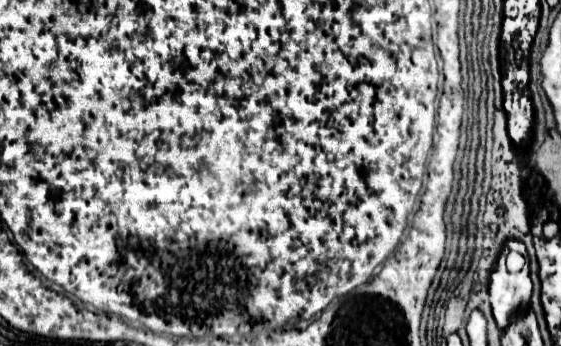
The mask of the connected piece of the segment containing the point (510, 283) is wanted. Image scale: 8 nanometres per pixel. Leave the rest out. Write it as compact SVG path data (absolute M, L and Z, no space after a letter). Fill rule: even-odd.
M509 238L501 252L497 254L495 264L491 266L489 274L489 298L493 316L499 328L509 326L509 322L529 304L531 298L531 278L529 278L529 258L527 248L517 238ZM521 252L525 264L517 272L509 272L507 268L507 254Z

